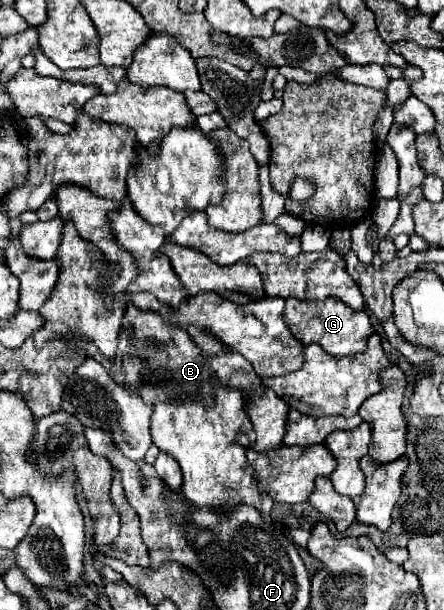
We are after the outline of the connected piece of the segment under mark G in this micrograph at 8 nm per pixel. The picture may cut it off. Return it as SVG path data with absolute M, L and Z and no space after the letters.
M295 298L285 300L285 322L295 336L295 340L303 344L319 344L327 354L335 358L353 356L357 352L363 352L367 348L367 338L375 332L375 328L369 322L369 316L361 310L351 310L345 302L339 298L325 298L317 302L301 302Z

